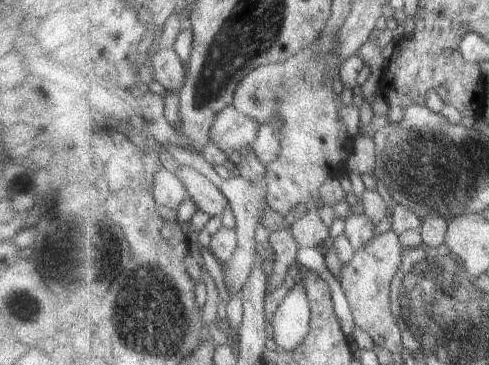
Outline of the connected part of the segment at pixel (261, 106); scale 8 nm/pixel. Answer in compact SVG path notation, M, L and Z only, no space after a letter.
M318 39L312 46L301 51L292 59L283 62L261 65L251 71L240 82L232 105L247 116L257 119L261 125L267 124L273 119L280 122L282 134L281 148L275 163L268 166L268 175L265 176L268 184L268 206L282 216L293 213L296 209L303 210L311 204L311 198L319 196L321 186L329 178L340 178L347 172L347 161L353 156L354 144L358 136L345 137L345 124L341 123L341 96L333 92L331 84L326 78L326 66L329 57L315 59L314 54L318 51Z

